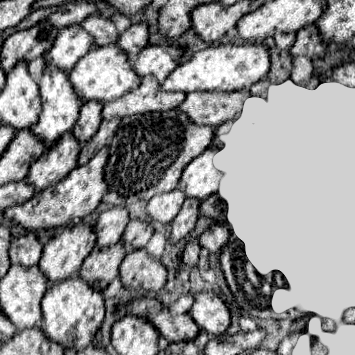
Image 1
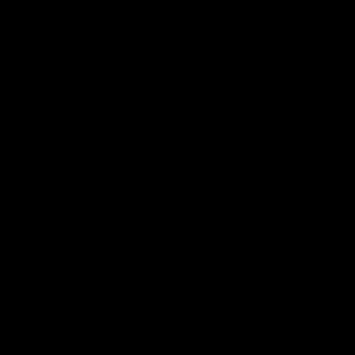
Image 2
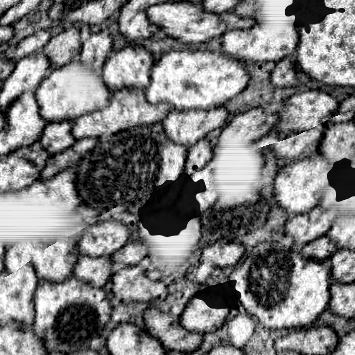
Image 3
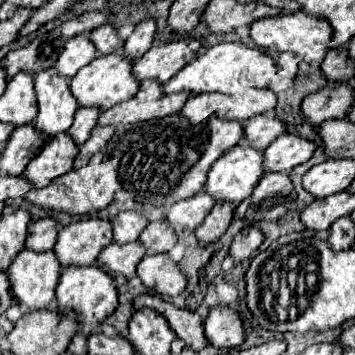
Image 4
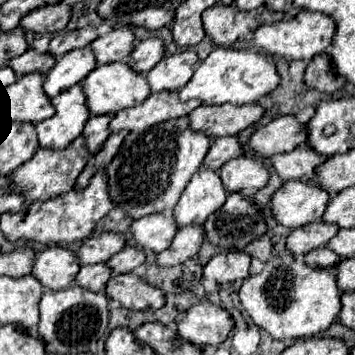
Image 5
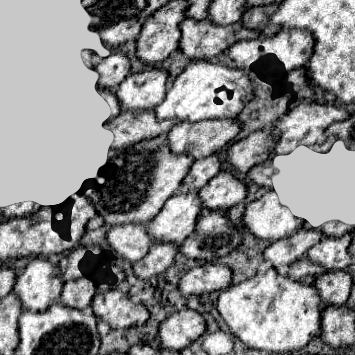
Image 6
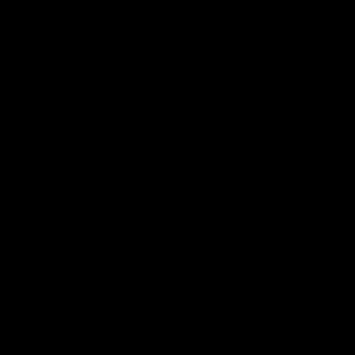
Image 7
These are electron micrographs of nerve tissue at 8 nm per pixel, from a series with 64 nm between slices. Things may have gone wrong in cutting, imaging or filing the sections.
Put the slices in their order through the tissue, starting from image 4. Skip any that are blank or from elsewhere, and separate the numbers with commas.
4, 1, 3, 5, 6

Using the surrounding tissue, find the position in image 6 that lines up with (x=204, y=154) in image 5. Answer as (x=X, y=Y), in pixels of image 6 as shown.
(x=192, y=169)

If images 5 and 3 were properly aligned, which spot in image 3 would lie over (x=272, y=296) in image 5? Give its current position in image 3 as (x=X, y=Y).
(x=261, y=288)

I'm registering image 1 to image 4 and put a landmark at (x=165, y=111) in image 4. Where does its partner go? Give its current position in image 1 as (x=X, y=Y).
(x=170, y=103)

